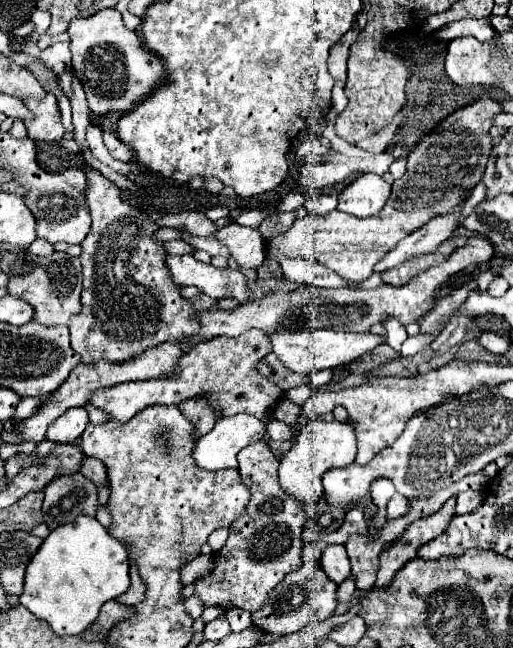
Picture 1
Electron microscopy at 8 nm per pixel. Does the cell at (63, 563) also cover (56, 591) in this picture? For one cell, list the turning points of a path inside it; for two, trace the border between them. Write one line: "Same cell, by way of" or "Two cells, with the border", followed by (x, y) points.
Same cell, by way of (56, 578)

